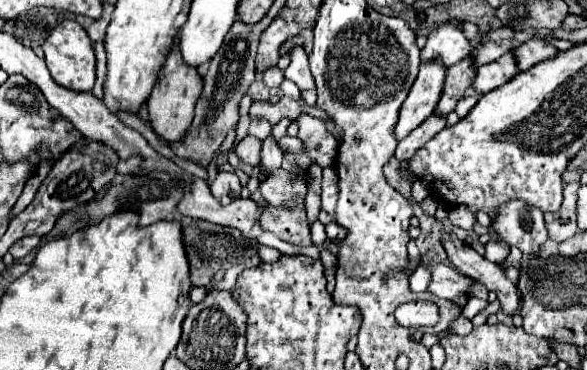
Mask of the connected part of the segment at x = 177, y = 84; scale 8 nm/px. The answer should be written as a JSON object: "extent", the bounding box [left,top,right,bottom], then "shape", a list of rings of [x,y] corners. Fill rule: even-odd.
{"extent":[147,46,201,144],"shape":[[[175,46],[171,50],[171,54],[167,56],[167,62],[161,68],[155,88],[147,100],[149,124],[165,144],[175,144],[175,142],[183,140],[183,136],[193,120],[193,110],[195,110],[195,102],[197,102],[199,94],[201,94],[201,76],[191,66],[185,66],[185,62]]]}

